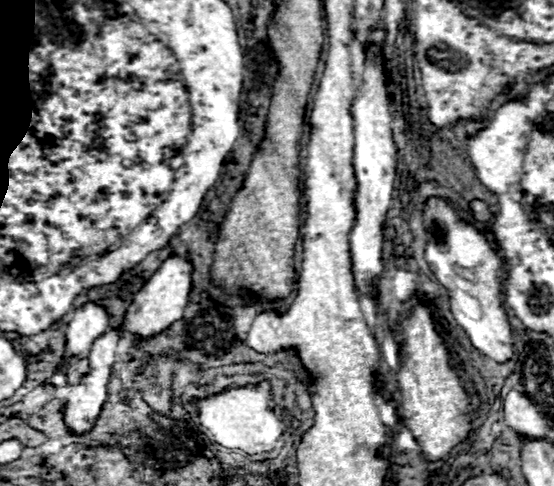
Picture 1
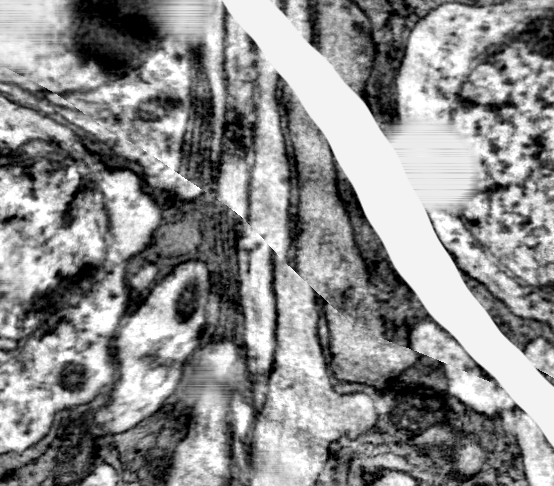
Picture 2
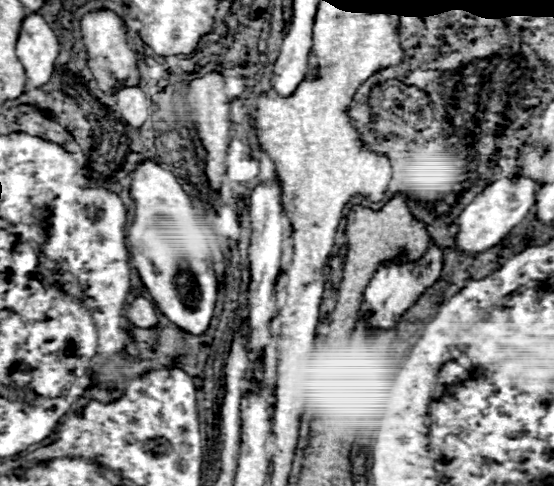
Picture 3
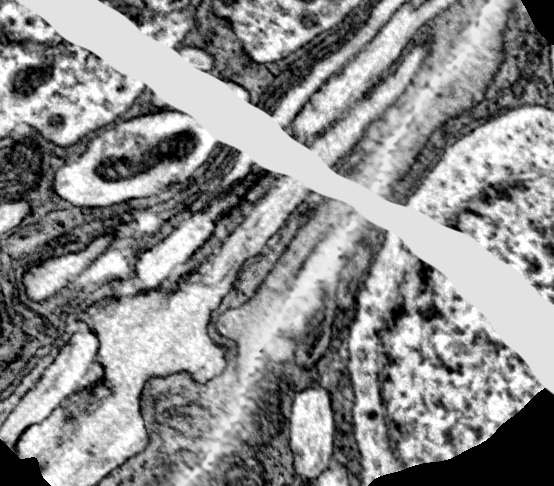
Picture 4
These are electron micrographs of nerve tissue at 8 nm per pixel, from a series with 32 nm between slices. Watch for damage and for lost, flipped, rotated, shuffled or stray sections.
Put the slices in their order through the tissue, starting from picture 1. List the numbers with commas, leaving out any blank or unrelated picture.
1, 2, 3, 4

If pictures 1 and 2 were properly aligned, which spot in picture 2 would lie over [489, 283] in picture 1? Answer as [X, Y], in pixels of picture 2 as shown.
[131, 356]

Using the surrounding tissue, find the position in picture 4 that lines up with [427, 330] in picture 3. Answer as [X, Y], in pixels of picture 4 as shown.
[362, 297]

